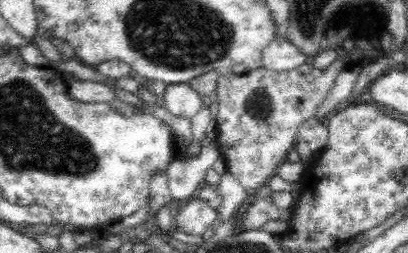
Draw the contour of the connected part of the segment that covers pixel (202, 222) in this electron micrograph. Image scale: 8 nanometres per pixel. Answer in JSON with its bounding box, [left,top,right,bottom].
[173,197,218,236]

